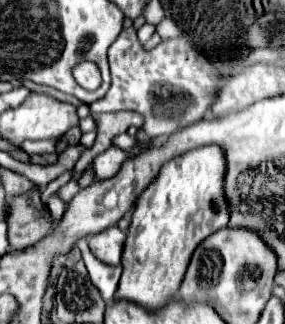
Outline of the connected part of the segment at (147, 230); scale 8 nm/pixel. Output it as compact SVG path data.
M200 146L196 150L188 150L170 162L166 162L154 182L146 186L134 206L134 216L128 228L128 236L124 242L122 252L122 278L118 284L118 298L134 300L144 308L160 308L170 300L186 272L186 264L194 248L200 244L202 238L210 236L218 228L224 228L230 220L230 204L224 192L224 178L226 178L226 152L220 146Z

